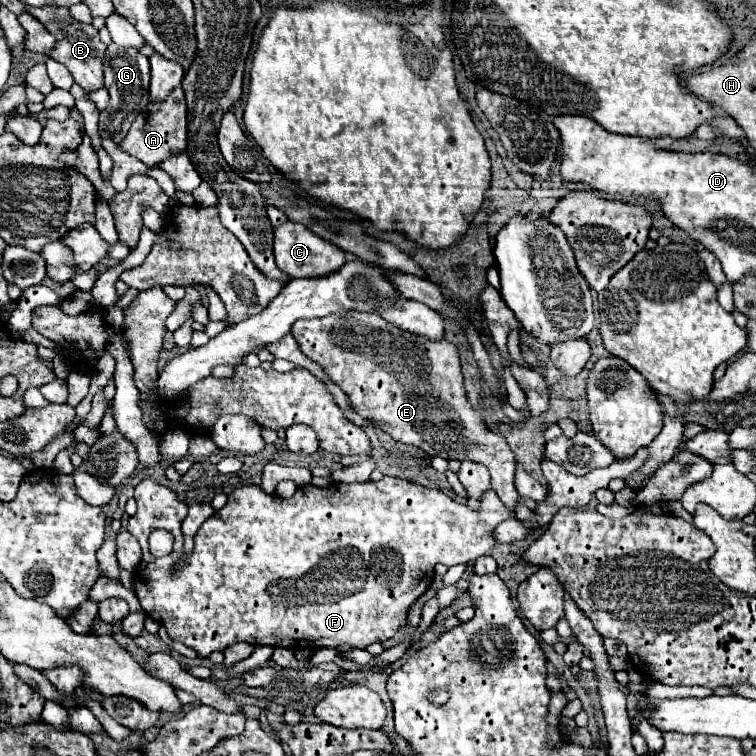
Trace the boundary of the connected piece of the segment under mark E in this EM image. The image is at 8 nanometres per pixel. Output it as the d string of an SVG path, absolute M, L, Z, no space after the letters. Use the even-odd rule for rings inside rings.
M335 313L323 319L301 319L291 329L293 337L297 339L301 351L317 361L325 373L349 395L351 403L355 405L357 413L365 419L373 419L379 427L391 435L399 443L415 445L423 449L429 457L441 455L445 459L471 459L483 463L491 473L491 487L499 495L501 503L515 515L515 507L519 505L519 495L513 483L515 477L515 459L501 435L491 433L481 415L475 413L465 397L463 389L463 375L459 365L459 351L449 341L431 341L421 339L409 331L395 327L393 323L385 321L381 315L375 313Z

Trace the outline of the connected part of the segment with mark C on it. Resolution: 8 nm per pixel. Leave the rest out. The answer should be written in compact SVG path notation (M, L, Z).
M291 221L275 227L273 253L277 267L289 277L325 277L345 265L345 253L339 247L333 247L333 243L325 243L325 239L313 235L307 227L301 227L301 223Z

